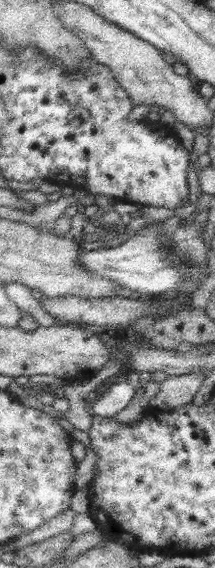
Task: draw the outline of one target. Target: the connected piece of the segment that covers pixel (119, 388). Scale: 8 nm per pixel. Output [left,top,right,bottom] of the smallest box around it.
[92,381,138,418]

